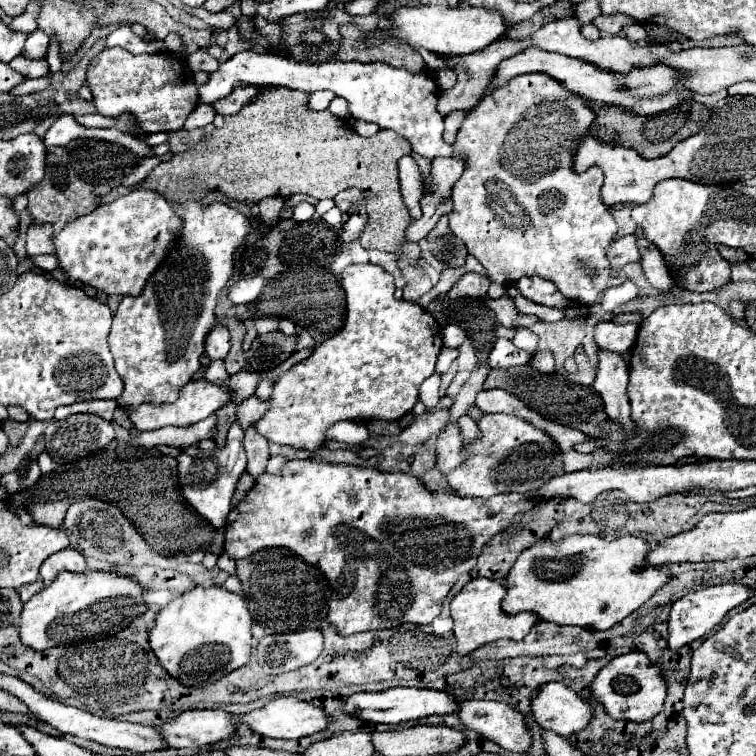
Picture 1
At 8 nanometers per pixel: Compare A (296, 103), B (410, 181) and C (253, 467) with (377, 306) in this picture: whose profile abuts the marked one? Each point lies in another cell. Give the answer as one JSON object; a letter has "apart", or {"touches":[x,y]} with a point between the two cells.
{"A":{"touches":[409,301]},"B":"apart","C":{"touches":[260,434]}}

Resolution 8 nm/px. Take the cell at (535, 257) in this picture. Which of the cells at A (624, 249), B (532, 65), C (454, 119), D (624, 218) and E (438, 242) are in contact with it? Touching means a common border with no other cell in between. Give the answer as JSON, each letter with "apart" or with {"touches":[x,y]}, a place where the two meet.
{"A":{"touches":[606,254]},"B":{"touches":[546,75]},"C":{"touches":[459,129]},"D":{"touches":[613,217]},"E":{"touches":[456,236]}}

